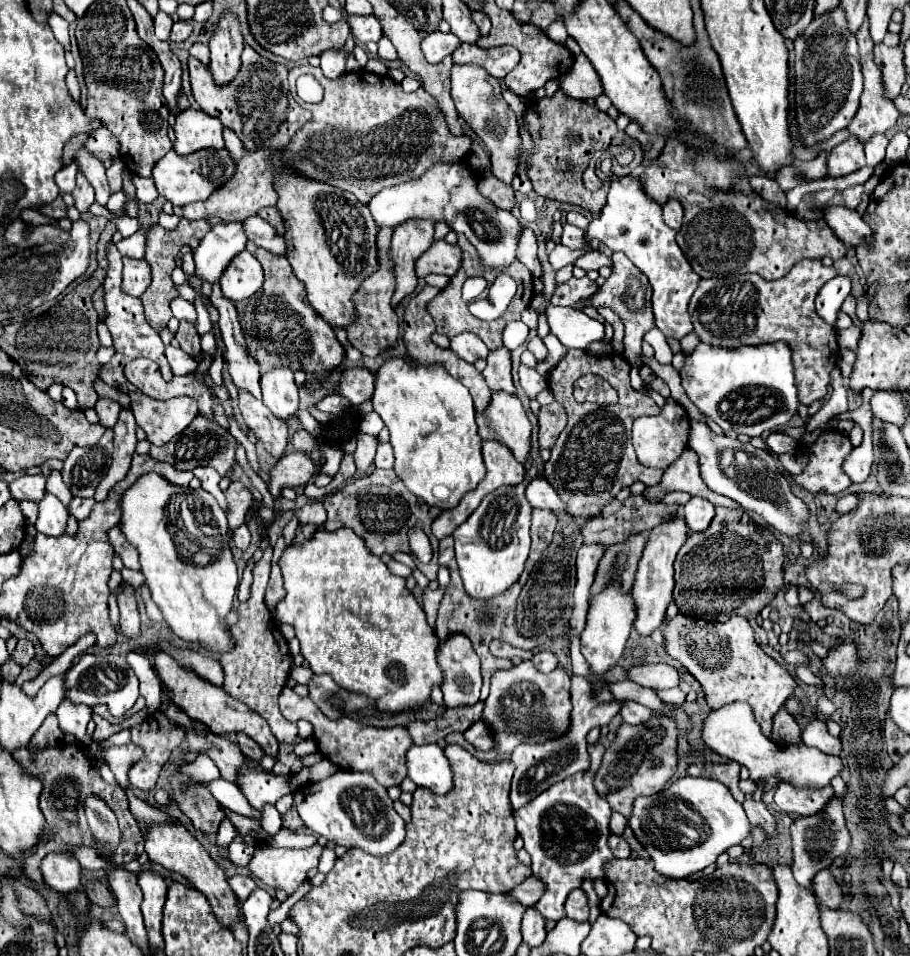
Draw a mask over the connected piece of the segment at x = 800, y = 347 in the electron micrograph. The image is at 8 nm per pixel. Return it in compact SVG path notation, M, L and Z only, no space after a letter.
M806 259L794 265L794 269L776 281L764 281L756 273L722 279L702 279L690 299L690 317L694 323L694 335L708 345L738 347L760 345L770 341L784 341L790 345L794 373L798 381L798 393L804 405L810 405L826 397L826 385L830 371L836 365L832 359L838 353L836 329L818 317L814 299L822 285L838 275L836 269L820 269L820 261Z

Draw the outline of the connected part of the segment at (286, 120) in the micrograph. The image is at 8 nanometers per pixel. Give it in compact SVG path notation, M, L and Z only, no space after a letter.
M244 45L242 69L226 87L216 87L214 79L210 77L210 69L194 57L188 59L188 69L192 95L200 109L212 117L218 117L224 125L234 129L246 149L266 145L282 151L286 147L286 141L290 141L290 137L312 119L312 113L302 109L294 97L290 97L290 91L286 89L286 67L274 65L268 59L260 57L250 45Z

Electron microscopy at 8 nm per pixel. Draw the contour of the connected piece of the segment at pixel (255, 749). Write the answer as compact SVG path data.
M238 733L236 737L238 737L238 747L242 749L242 753L244 753L246 757L250 757L250 759L254 759L254 761L258 761L258 759L264 757L264 751L260 751L260 747L258 747L258 743L256 743L254 739L250 739L250 737L244 735L244 733Z

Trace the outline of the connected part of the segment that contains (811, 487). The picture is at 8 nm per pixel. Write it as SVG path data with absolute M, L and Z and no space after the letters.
M826 429L816 443L802 445L800 449L810 459L806 471L798 475L800 487L812 493L826 491L838 495L852 485L850 477L842 471L842 461L852 451L852 443L848 435L836 429Z

